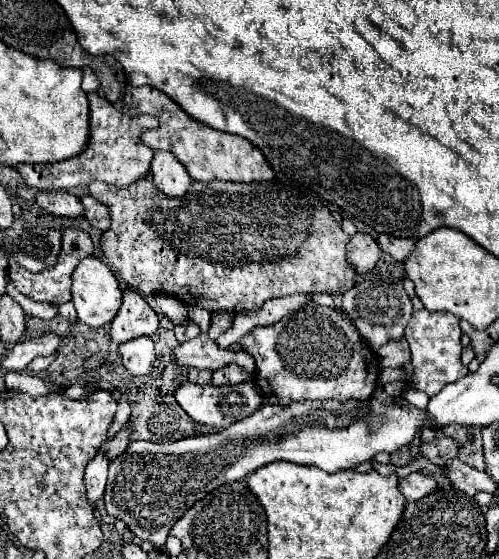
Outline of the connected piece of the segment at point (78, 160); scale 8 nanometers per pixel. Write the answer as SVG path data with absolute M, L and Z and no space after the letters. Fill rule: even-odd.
M96 92L88 94L90 102L90 142L88 148L70 160L54 162L54 164L20 164L16 170L24 178L24 182L36 190L72 190L76 186L88 186L94 180L108 182L112 186L128 186L138 178L144 178L150 170L152 162L152 148L142 144L140 136L144 126L140 120L148 120L148 128L156 128L158 120L154 116L128 116L116 110L106 98L98 96ZM154 120L154 124L152 124Z

